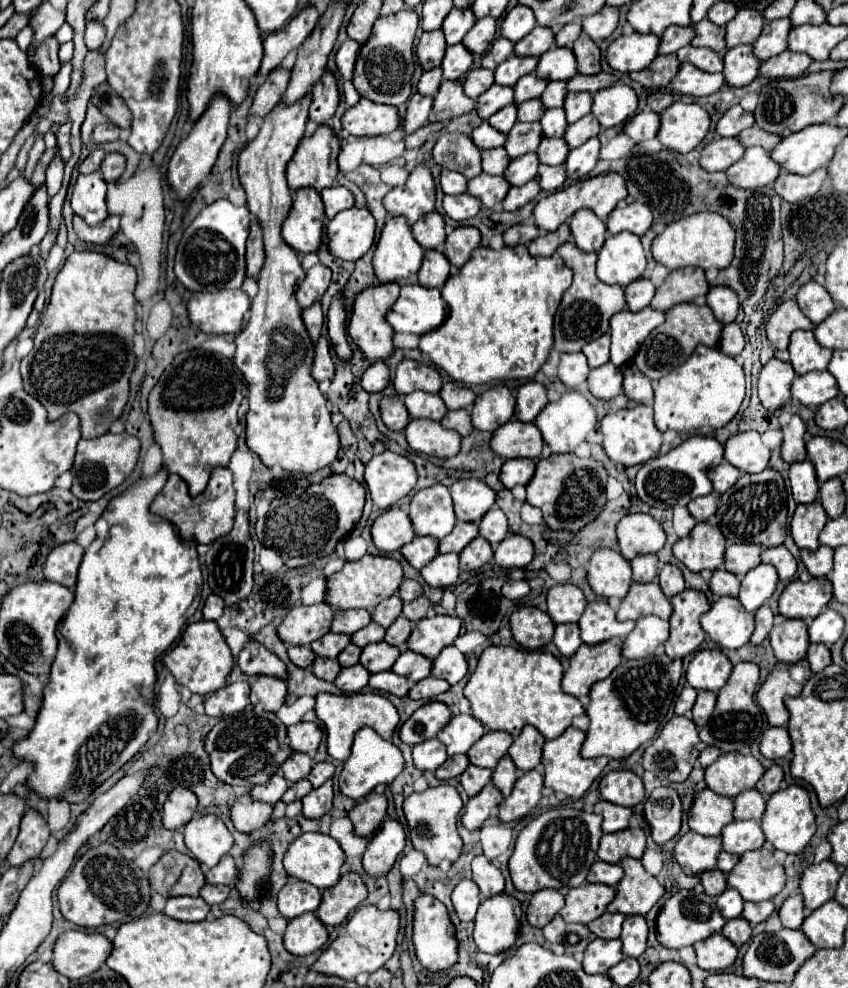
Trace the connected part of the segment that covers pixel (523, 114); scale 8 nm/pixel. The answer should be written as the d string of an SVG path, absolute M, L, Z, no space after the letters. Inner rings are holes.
M531 99L517 105L517 121L523 121L523 123L539 121L543 113L545 113L545 107L541 105L541 99Z

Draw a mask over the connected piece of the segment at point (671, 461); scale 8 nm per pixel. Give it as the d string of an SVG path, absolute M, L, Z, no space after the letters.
M703 435L689 437L669 453L647 461L639 469L637 483L635 483L639 499L649 507L673 509L677 505L687 505L689 501L701 495L709 495L709 491L713 491L713 485L707 473L721 461L723 461L723 447L715 437L703 437Z

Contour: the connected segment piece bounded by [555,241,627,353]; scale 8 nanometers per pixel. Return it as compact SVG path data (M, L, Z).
M567 241L557 249L559 257L567 267L573 269L573 283L565 291L561 305L555 313L555 351L559 353L577 353L583 349L585 343L601 337L601 333L607 331L609 319L625 309L625 291L619 285L607 285L597 279L595 275L595 261L597 253L585 253L577 249L575 243Z

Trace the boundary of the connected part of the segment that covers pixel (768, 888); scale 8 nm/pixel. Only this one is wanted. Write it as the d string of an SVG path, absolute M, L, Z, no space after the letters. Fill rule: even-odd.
M765 847L741 855L735 869L727 875L729 887L737 889L745 901L773 899L785 887L785 871L775 863Z

